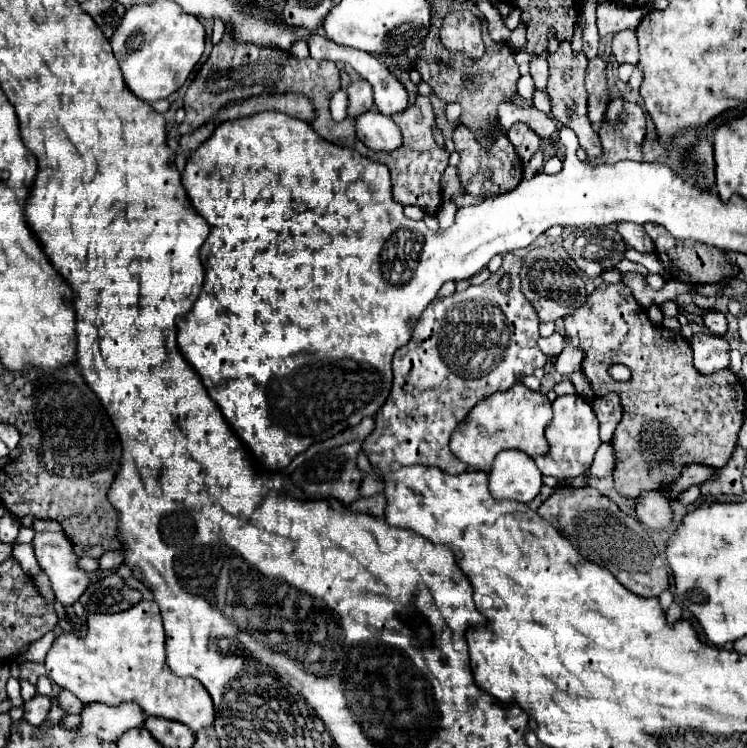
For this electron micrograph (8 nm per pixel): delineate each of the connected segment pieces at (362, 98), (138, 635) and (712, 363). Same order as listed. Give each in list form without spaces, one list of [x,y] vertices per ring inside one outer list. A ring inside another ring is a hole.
[[[356,80],[350,84],[348,88],[348,98],[350,98],[350,106],[348,106],[348,114],[350,116],[358,116],[364,114],[368,110],[374,108],[374,98],[372,98],[372,90],[370,84],[366,80]]]
[[[138,602],[126,612],[118,614],[86,614],[86,636],[78,636],[74,632],[60,632],[46,654],[46,672],[48,678],[64,690],[76,694],[82,702],[102,702],[108,706],[116,706],[122,702],[136,702],[142,706],[146,714],[178,720],[190,726],[194,732],[200,728],[208,728],[214,722],[214,706],[210,694],[196,678],[180,678],[176,676],[164,660],[164,628],[156,602]]]
[[[694,334],[689,340],[693,350],[694,368],[700,374],[714,374],[718,370],[730,368],[730,346],[724,338],[712,334]]]

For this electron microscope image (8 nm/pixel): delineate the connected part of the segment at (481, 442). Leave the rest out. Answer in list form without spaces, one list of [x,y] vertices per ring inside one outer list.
[[[516,382],[506,392],[496,392],[486,400],[478,402],[466,420],[462,420],[450,440],[452,452],[470,468],[490,472],[490,466],[498,452],[502,450],[522,450],[528,456],[538,456],[548,450],[544,428],[552,420],[550,400],[540,394],[528,390],[522,382]]]

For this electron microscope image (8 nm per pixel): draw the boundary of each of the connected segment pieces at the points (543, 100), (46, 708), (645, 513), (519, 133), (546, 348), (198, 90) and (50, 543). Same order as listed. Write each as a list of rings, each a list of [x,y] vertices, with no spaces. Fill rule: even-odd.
[[[536,90],[536,92],[534,92],[534,98],[532,98],[532,106],[538,108],[540,112],[550,114],[550,98],[548,98],[548,94]]]
[[[36,694],[32,700],[24,702],[24,720],[30,722],[32,726],[40,726],[48,712],[50,712],[50,698],[48,696],[42,696],[42,694]]]
[[[644,492],[640,498],[636,498],[636,514],[644,526],[654,530],[670,528],[674,518],[670,498],[660,492]]]
[[[514,124],[508,130],[508,138],[514,144],[514,148],[522,160],[530,160],[536,152],[542,150],[540,138],[526,124]]]
[[[554,332],[554,334],[548,336],[548,338],[540,338],[540,340],[538,340],[538,348],[540,348],[548,358],[556,358],[556,356],[560,356],[560,352],[564,350],[564,338],[562,338],[558,332]]]
[[[230,40],[218,42],[212,54],[208,56],[206,64],[202,64],[202,68],[196,72],[196,78],[186,90],[186,96],[184,96],[186,118],[180,124],[180,134],[190,134],[196,128],[200,128],[204,122],[208,122],[218,112],[220,106],[232,100],[252,96],[254,94],[252,86],[258,80],[280,80],[282,92],[286,90],[304,92],[316,104],[320,114],[328,112],[328,98],[336,90],[340,90],[340,70],[334,62],[314,60],[310,56],[304,60],[298,60],[296,56],[284,50],[268,50],[264,46],[250,46],[250,44],[242,46]]]
[[[38,532],[34,536],[34,552],[40,568],[52,582],[54,596],[62,604],[74,604],[90,586],[90,576],[78,568],[78,556],[64,532]]]

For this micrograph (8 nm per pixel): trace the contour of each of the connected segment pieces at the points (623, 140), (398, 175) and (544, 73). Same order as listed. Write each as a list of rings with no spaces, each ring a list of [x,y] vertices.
[[[614,98],[608,106],[606,118],[600,128],[600,140],[602,140],[602,154],[598,158],[587,158],[585,162],[589,165],[615,164],[621,160],[642,160],[642,140],[646,134],[646,116],[642,108],[634,102],[628,102],[624,98]]]
[[[418,96],[414,100],[414,104],[410,104],[402,114],[394,114],[392,120],[400,126],[402,130],[402,136],[404,136],[404,144],[402,144],[402,150],[396,150],[396,152],[390,152],[386,154],[384,152],[384,164],[388,166],[390,170],[390,178],[392,178],[392,198],[402,204],[402,206],[408,206],[408,204],[416,204],[420,206],[426,214],[434,214],[440,206],[440,178],[442,178],[442,172],[444,168],[448,166],[448,152],[444,148],[440,148],[434,140],[434,134],[432,134],[432,126],[434,126],[434,106],[430,102],[428,96]]]
[[[536,58],[530,64],[530,74],[534,78],[534,86],[538,90],[546,90],[546,82],[548,82],[548,60],[546,58]]]

